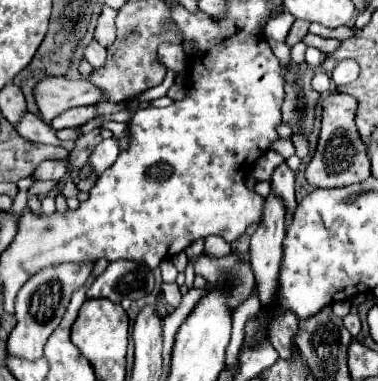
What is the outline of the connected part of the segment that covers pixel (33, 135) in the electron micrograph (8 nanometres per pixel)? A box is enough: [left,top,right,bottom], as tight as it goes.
[19,113,75,151]

